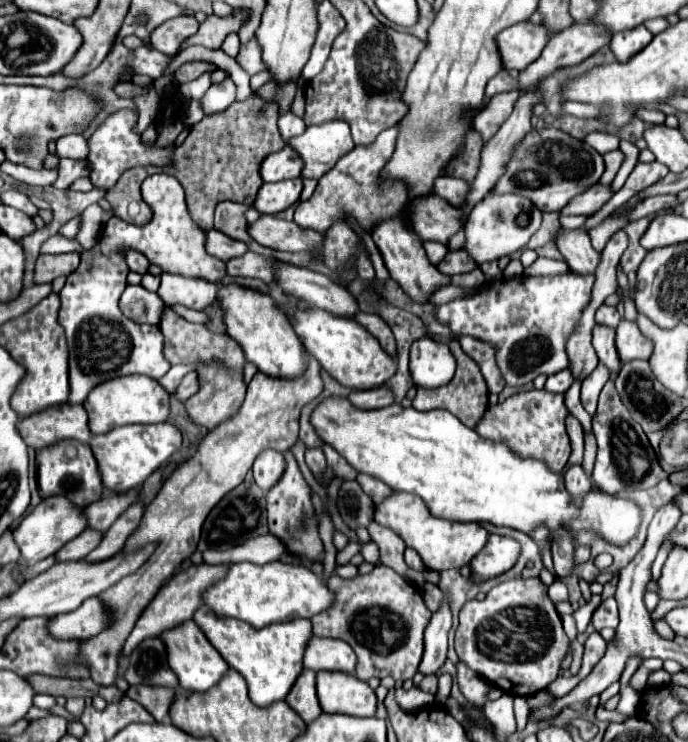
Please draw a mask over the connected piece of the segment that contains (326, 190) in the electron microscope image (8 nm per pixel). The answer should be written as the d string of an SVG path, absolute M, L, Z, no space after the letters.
M399 125L389 127L387 131L381 131L375 139L375 143L367 147L355 147L347 155L343 155L331 171L327 171L315 189L315 195L309 201L303 201L295 209L295 223L303 229L315 229L325 233L335 219L343 219L345 213L351 213L357 217L363 229L371 229L377 221L389 219L395 215L401 215L407 199L409 199L409 187L403 181L397 179L383 179L381 171L391 159L395 151L399 135Z

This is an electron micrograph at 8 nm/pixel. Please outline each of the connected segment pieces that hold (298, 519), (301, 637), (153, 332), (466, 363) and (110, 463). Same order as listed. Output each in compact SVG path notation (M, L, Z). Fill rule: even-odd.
M293 451L283 453L285 455L285 471L283 479L267 491L267 513L269 513L269 531L277 537L281 537L287 545L287 551L291 551L297 557L309 557L315 559L323 553L323 543L317 533L317 515L311 503L311 489L307 481L303 479L299 465L293 457Z
M201 605L195 611L193 621L207 635L211 645L217 647L217 651L229 663L229 667L243 675L243 679L251 687L249 697L257 707L269 707L271 703L283 701L287 697L287 693L291 691L291 687L295 685L297 677L303 671L303 655L309 639L313 637L311 621L307 619L271 623L263 629L253 629L249 623L217 617L205 605Z
M167 173L151 175L143 181L141 193L145 203L153 209L153 219L147 225L135 227L119 217L111 217L103 227L99 245L91 251L83 251L75 239L67 239L63 235L47 239L41 247L41 253L51 255L73 251L81 253L77 271L67 277L67 283L59 293L59 323L65 329L69 345L69 401L73 405L83 405L87 395L109 379L135 373L161 379L171 367L163 355L163 333L159 327L139 325L119 311L119 299L127 287L127 265L119 253L119 247L125 245L141 251L149 263L155 263L169 273L195 275L211 283L217 283L227 273L225 263L205 251L205 233L191 221L185 207L183 187L175 177Z
M451 341L449 343L451 353L457 357L457 373L455 377L447 383L447 387L437 387L437 389L417 389L417 395L413 399L413 407L419 411L431 411L431 409L447 409L451 411L463 425L467 425L469 429L473 429L479 419L483 417L485 409L487 409L487 385L485 379L479 371L479 365L461 351L459 341Z
M159 423L151 427L136 424L115 427L115 431L109 431L107 435L95 435L91 439L91 449L99 463L103 485L115 493L139 489L145 483L145 479L157 469L161 469L179 447L181 433L171 423Z

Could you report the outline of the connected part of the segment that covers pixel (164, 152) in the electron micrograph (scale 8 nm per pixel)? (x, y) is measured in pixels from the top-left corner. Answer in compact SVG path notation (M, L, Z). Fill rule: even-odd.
M119 109L113 115L109 115L95 129L95 133L89 137L89 141L87 141L87 145L89 145L87 161L91 163L91 183L93 183L93 187L107 191L131 167L147 167L147 165L167 167L167 165L173 165L175 143L171 143L167 147L157 147L155 143L143 143L141 135L135 133L135 125L137 125L137 111Z

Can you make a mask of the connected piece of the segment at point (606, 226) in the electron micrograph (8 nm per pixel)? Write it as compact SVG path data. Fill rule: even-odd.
M609 217L609 219L603 221L601 225L593 227L593 229L589 231L589 237L591 237L591 241L593 241L593 247L595 247L597 251L603 251L603 247L605 247L607 241L611 239L611 235L613 235L617 229L625 227L625 225L627 225L627 221L625 221L623 217L619 217L619 219Z

